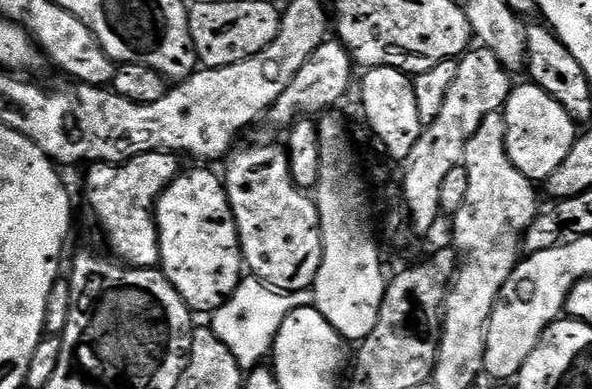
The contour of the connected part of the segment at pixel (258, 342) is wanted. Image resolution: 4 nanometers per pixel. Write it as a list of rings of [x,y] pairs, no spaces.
[[[244,276],[233,291],[233,295],[220,309],[215,310],[209,321],[209,328],[215,332],[217,339],[233,351],[233,357],[244,371],[260,366],[266,355],[275,348],[277,331],[281,331],[281,323],[285,323],[285,315],[297,311],[306,305],[314,305],[314,288],[283,293],[280,289],[272,289],[258,277]]]

